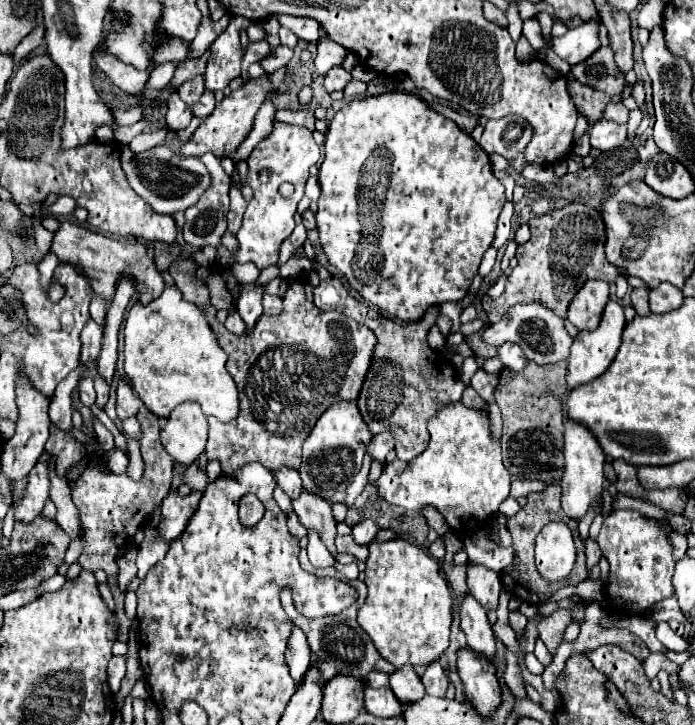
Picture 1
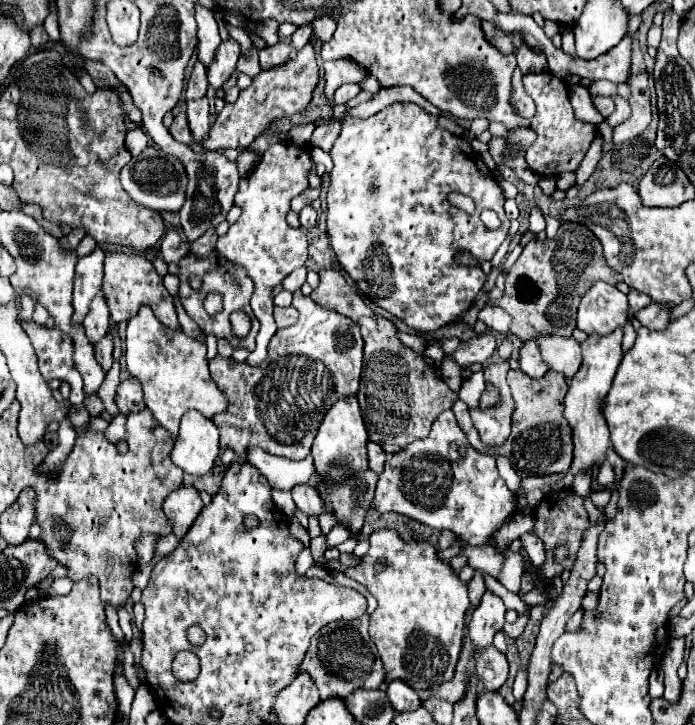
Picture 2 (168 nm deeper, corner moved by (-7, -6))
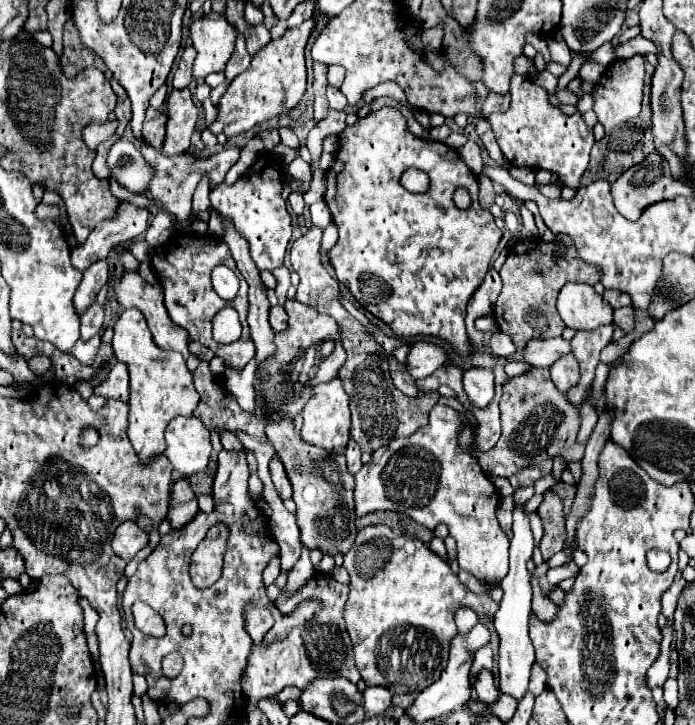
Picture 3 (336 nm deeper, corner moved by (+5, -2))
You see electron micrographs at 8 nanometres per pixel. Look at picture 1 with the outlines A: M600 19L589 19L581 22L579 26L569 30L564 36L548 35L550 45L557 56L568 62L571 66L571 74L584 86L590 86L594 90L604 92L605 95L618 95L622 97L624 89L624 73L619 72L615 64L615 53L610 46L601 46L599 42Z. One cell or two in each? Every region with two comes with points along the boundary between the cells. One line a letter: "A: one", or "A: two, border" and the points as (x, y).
A: two, border (600, 45), (586, 59), (571, 65)

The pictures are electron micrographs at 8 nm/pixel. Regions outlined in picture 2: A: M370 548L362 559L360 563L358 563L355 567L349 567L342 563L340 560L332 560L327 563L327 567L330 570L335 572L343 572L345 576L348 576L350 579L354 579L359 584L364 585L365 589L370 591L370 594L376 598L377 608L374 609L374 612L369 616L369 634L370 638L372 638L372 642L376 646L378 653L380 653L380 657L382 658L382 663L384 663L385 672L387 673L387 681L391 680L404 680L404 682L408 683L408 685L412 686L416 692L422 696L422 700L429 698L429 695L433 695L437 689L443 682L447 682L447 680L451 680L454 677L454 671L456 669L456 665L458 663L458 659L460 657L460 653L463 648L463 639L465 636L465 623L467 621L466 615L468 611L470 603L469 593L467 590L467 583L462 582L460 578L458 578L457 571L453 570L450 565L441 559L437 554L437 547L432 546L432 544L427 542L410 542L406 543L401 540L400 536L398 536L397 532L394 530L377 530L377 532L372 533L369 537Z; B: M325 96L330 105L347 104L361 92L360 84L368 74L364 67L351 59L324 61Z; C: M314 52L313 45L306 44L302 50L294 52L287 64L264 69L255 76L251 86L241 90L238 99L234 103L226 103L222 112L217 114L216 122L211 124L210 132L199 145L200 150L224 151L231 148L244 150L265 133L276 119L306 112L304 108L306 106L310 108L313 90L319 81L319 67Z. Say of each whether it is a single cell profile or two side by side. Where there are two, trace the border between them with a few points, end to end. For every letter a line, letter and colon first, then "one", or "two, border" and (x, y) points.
A: one
B: two, border (359, 84), (355, 82), (342, 83), (332, 94), (333, 104)
C: one

